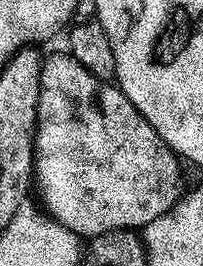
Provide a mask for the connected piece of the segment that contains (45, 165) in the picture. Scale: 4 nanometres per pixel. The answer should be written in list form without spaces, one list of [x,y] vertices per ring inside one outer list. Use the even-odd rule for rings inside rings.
[[[68,52],[53,54],[42,61],[31,178],[34,183],[37,181],[44,213],[63,224],[63,228],[85,240],[112,230],[144,228],[182,200],[180,165],[173,149],[162,142],[155,128],[143,120],[119,87],[91,76]]]

